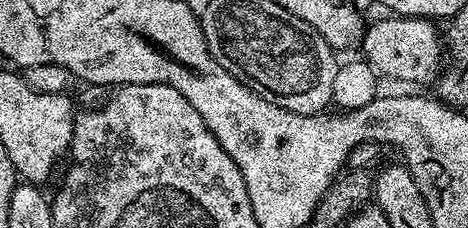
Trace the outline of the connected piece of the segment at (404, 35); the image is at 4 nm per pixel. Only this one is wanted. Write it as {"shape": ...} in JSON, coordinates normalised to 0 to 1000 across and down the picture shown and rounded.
{"shape":[[[829,70],[784,118],[774,167],[780,250],[801,311],[863,360],[897,360],[910,346],[936,272],[944,211],[921,92],[900,75]]]}

